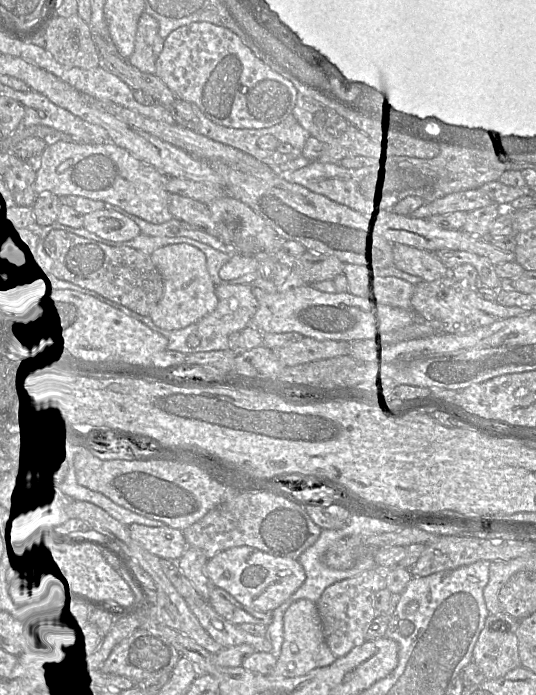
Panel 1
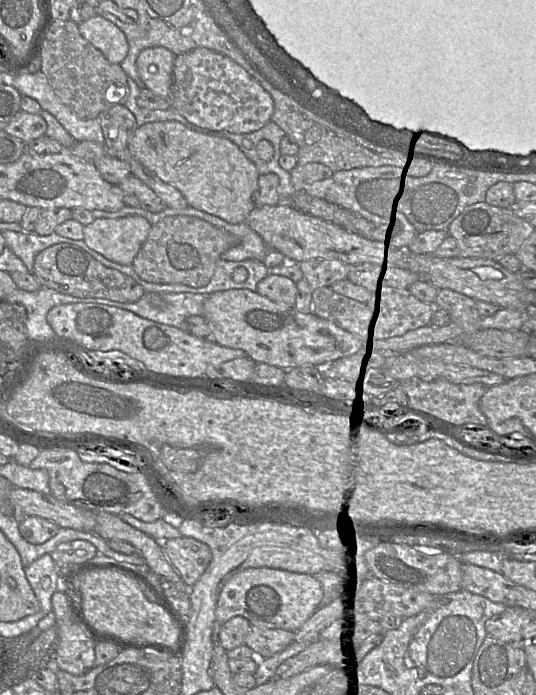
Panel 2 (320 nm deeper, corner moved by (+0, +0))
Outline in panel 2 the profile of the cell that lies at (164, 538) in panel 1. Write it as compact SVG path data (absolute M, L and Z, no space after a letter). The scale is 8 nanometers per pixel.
M191 537L165 540L162 548L189 589L200 579L212 561L211 548Z

